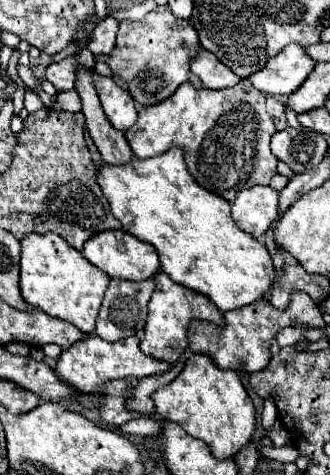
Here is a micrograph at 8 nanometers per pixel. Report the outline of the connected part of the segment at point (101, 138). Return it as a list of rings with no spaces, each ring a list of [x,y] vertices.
[[[92,71],[76,73],[76,91],[82,99],[82,113],[86,117],[86,129],[92,135],[102,159],[108,165],[126,165],[132,161],[132,151],[122,131],[114,131],[114,127],[106,121],[102,107],[98,105],[98,95],[92,85]]]

